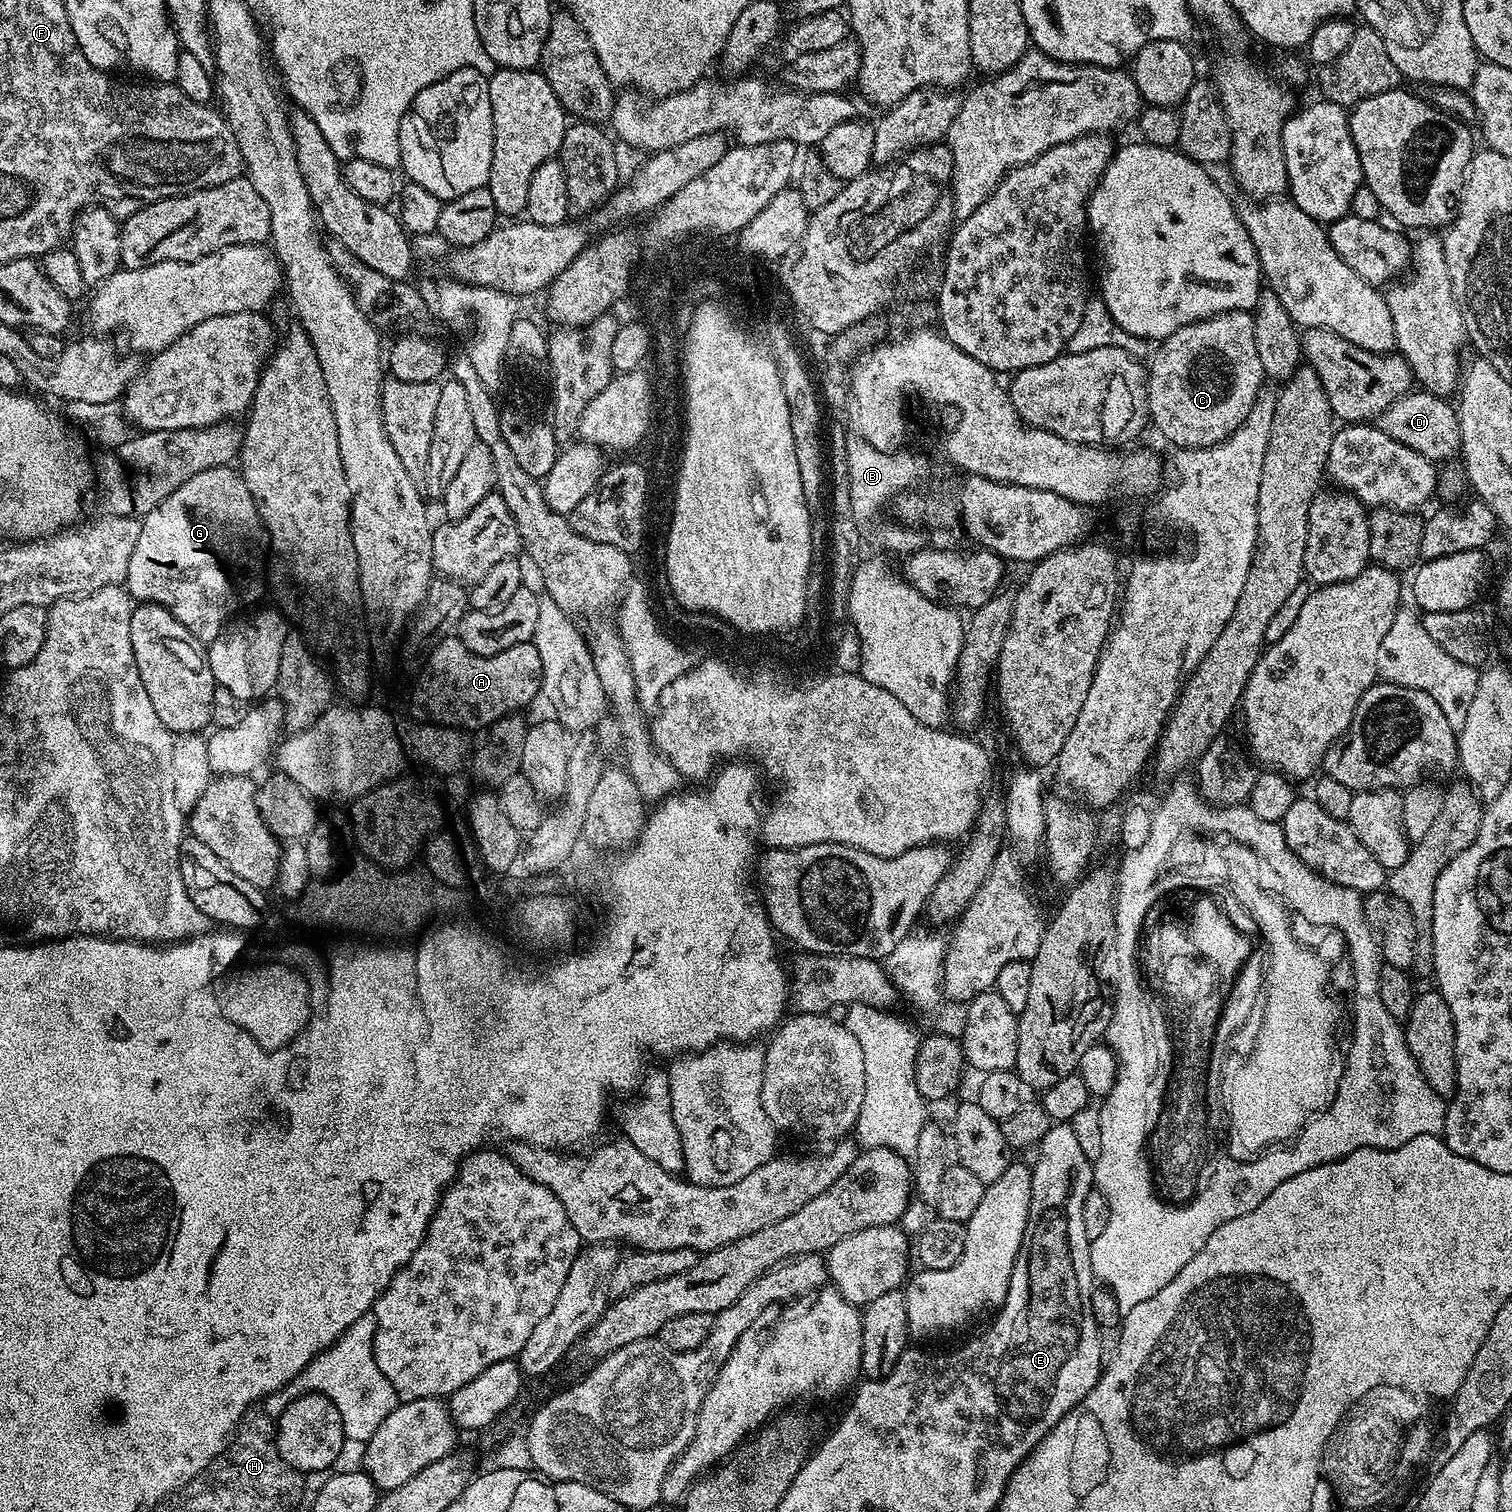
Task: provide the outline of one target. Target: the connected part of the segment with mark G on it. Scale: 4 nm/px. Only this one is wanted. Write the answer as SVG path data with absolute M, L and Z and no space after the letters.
M232 466L203 470L202 473L195 474L188 482L183 482L182 486L174 490L165 501L158 503L154 510L142 516L142 534L138 534L134 554L130 554L130 570L126 587L133 601L157 604L170 610L170 614L174 614L174 618L178 618L178 622L182 622L182 626L186 626L186 630L194 634L194 638L198 638L207 646L214 642L214 638L218 638L220 631L229 623L228 615L239 606L240 600L252 604L259 598L260 567L264 564L264 552L266 556L266 529L261 521L260 511L256 508L256 499L250 494L250 490L246 490L243 475Z

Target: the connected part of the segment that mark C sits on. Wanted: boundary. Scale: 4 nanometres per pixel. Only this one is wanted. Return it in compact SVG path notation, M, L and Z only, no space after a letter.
M1223 312L1208 320L1199 320L1190 326L1182 326L1165 340L1159 341L1160 348L1147 365L1148 396L1151 427L1156 427L1170 443L1181 448L1205 448L1221 444L1242 422L1256 405L1266 384L1262 362L1258 358L1258 346L1254 346L1253 313Z

